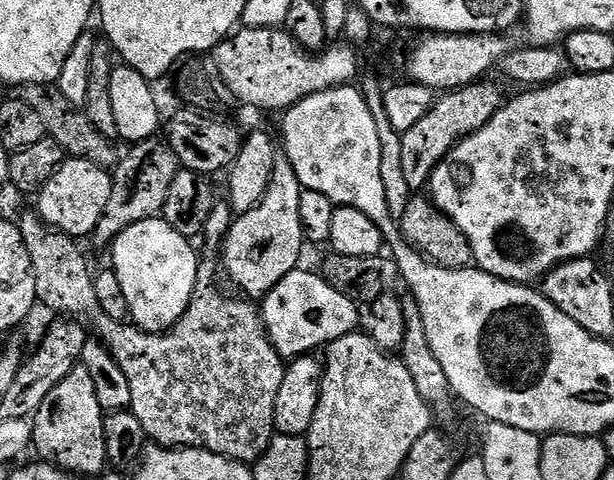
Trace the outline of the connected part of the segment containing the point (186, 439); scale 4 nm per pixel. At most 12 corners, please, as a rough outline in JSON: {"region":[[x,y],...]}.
{"region":[[18,221],[35,299],[96,328],[144,437],[255,462],[284,357],[215,285],[166,332],[100,308],[74,239]]}

